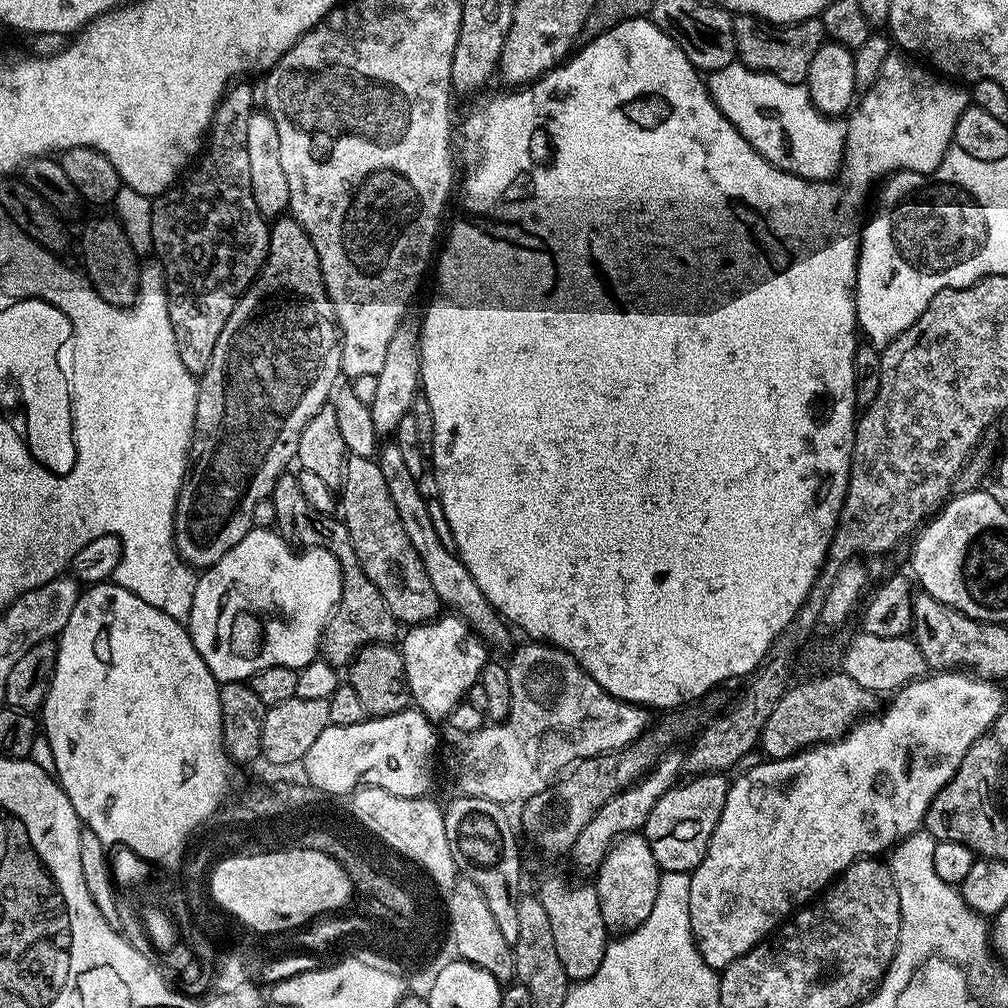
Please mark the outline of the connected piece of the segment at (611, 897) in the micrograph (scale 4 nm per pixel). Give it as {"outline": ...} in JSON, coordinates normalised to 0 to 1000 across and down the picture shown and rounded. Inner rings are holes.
{"outline":[[[625,825],[611,830],[589,869],[597,915],[604,926],[627,925],[641,915],[645,903],[649,903],[649,891],[653,891],[655,866],[655,860],[649,855],[649,847],[645,847],[643,832],[638,827]]]}

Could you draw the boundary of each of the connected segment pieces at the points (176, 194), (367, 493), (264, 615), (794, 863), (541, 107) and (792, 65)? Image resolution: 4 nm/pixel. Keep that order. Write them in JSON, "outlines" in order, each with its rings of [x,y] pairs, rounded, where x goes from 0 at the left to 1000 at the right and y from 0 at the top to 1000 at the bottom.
{"outlines":[[[[246,81],[231,82],[216,101],[210,114],[210,126],[204,132],[204,150],[197,156],[198,164],[196,159],[193,166],[170,188],[168,194],[160,192],[154,195],[151,203],[151,245],[154,253],[159,253],[160,260],[164,262],[162,265],[165,267],[165,289],[173,339],[177,339],[177,352],[185,367],[188,367],[195,375],[201,373],[204,363],[208,363],[212,339],[216,339],[216,331],[220,331],[224,315],[228,315],[235,298],[257,274],[258,266],[266,254],[268,222],[250,195],[248,157],[244,153],[244,128],[255,106],[256,95],[250,92],[248,84],[242,82]]],[[[350,451],[342,455],[335,508],[345,524],[355,558],[363,565],[363,573],[375,581],[375,589],[379,589],[387,609],[401,621],[424,619],[438,610],[435,589],[431,589],[423,562],[419,562],[419,554],[415,554],[411,542],[407,542],[407,534],[403,534],[403,526],[399,526],[399,518],[395,518],[395,506],[387,498],[387,486],[383,486],[379,466],[372,455]]],[[[252,522],[246,527],[244,534],[240,534],[240,538],[236,538],[236,542],[232,542],[232,546],[220,550],[220,554],[215,560],[211,560],[209,563],[197,568],[194,584],[192,585],[192,601],[187,610],[185,622],[190,628],[190,636],[196,645],[196,649],[200,649],[204,661],[212,669],[215,677],[228,675],[242,677],[252,669],[256,669],[256,665],[264,665],[264,661],[288,661],[297,665],[302,663],[309,655],[314,654],[321,623],[325,619],[325,614],[329,612],[329,607],[333,603],[333,598],[337,596],[338,589],[339,565],[337,564],[337,556],[334,552],[327,550],[322,544],[295,546],[291,541],[285,540],[278,533],[278,529],[269,523],[258,524]]],[[[933,665],[928,669],[918,669],[912,675],[897,680],[882,694],[885,695],[882,696],[878,706],[873,704],[854,713],[846,718],[844,725],[834,730],[832,734],[820,738],[808,738],[805,742],[799,742],[779,754],[759,753],[752,760],[735,765],[735,770],[723,777],[716,812],[704,831],[696,855],[685,867],[687,870],[685,875],[687,927],[690,930],[690,939],[693,940],[700,958],[711,962],[722,960],[724,954],[736,950],[736,946],[743,944],[763,927],[769,926],[774,918],[787,908],[788,903],[793,903],[803,895],[809,894],[848,853],[872,850],[888,841],[903,827],[914,824],[923,796],[938,782],[942,772],[946,772],[962,740],[967,734],[974,732],[974,728],[979,724],[976,718],[976,673],[956,665]]],[[[632,18],[632,19],[630,19],[630,20],[622,20],[622,21],[621,21],[621,22],[617,22],[617,23],[616,23],[616,24],[614,24],[614,25],[613,25],[613,26],[609,26],[609,27],[608,27],[608,28],[606,28],[606,29],[605,29],[605,31],[604,31],[604,32],[602,32],[602,33],[601,33],[601,34],[597,34],[597,35],[596,35],[596,36],[589,36],[589,37],[586,37],[586,39],[584,39],[584,40],[583,40],[583,41],[582,41],[582,43],[583,43],[583,45],[581,45],[581,46],[580,46],[580,48],[579,48],[579,49],[577,49],[577,50],[576,50],[576,52],[575,52],[575,53],[573,53],[573,52],[574,52],[574,51],[572,51],[572,52],[571,52],[571,53],[570,53],[570,54],[567,54],[567,55],[564,55],[564,56],[563,56],[563,57],[563,57],[563,59],[561,59],[561,60],[560,60],[560,61],[559,61],[559,63],[557,63],[557,63],[556,63],[556,64],[555,64],[555,65],[553,65],[553,66],[551,66],[551,67],[549,67],[549,68],[548,68],[548,70],[547,70],[547,71],[542,71],[542,72],[540,72],[540,74],[539,74],[539,75],[537,75],[537,76],[536,76],[536,78],[534,78],[534,79],[530,79],[530,80],[528,80],[528,82],[527,82],[527,83],[521,83],[521,84],[519,84],[519,85],[516,85],[516,86],[513,86],[513,87],[512,87],[512,88],[511,88],[511,89],[504,89],[504,92],[502,92],[502,93],[501,93],[501,95],[488,95],[488,96],[486,96],[486,97],[485,97],[485,99],[484,99],[484,100],[482,100],[482,101],[481,101],[481,103],[480,103],[480,108],[478,108],[478,109],[477,109],[477,111],[476,111],[476,112],[474,112],[474,113],[473,113],[473,115],[472,115],[472,116],[470,116],[470,117],[469,117],[469,119],[468,119],[468,123],[469,123],[469,125],[470,125],[470,126],[472,126],[472,156],[470,156],[470,157],[469,157],[469,159],[468,159],[468,164],[466,164],[466,165],[465,165],[465,167],[464,167],[464,176],[462,176],[462,177],[461,177],[461,179],[460,179],[460,191],[458,191],[458,192],[457,192],[457,194],[456,194],[456,210],[457,210],[457,214],[456,214],[456,215],[454,215],[454,216],[453,216],[453,218],[452,218],[452,219],[450,219],[450,220],[449,220],[449,222],[448,222],[448,227],[446,227],[446,228],[445,228],[445,230],[444,230],[444,235],[442,235],[442,236],[441,236],[441,238],[440,238],[440,247],[438,247],[438,248],[438,248],[438,250],[437,250],[437,247],[436,247],[436,250],[435,250],[435,258],[436,258],[436,254],[437,254],[437,263],[435,263],[435,264],[434,264],[434,266],[433,266],[433,295],[431,295],[431,296],[430,296],[430,298],[429,298],[429,303],[427,303],[427,304],[426,304],[426,306],[425,306],[425,307],[423,307],[423,308],[422,308],[422,310],[421,310],[421,317],[420,317],[420,316],[419,316],[419,320],[418,320],[418,321],[417,321],[417,380],[418,380],[418,382],[419,382],[419,391],[420,391],[420,392],[421,392],[421,393],[422,393],[422,394],[423,394],[423,395],[424,395],[424,396],[425,396],[425,398],[426,398],[426,399],[427,399],[427,411],[428,411],[428,412],[429,412],[429,414],[430,414],[430,415],[431,415],[431,437],[430,437],[430,442],[429,442],[429,444],[428,444],[428,445],[427,445],[427,464],[428,464],[428,467],[429,467],[429,468],[430,468],[430,469],[431,469],[431,471],[432,471],[432,474],[433,474],[433,478],[434,478],[434,493],[435,493],[435,499],[436,499],[436,500],[437,500],[437,501],[438,501],[438,502],[438,502],[438,506],[439,506],[439,507],[440,507],[440,509],[441,509],[441,510],[442,510],[442,518],[446,518],[446,530],[447,530],[447,531],[448,531],[448,533],[449,533],[449,534],[450,534],[450,538],[451,538],[451,539],[452,539],[452,543],[451,543],[451,545],[450,545],[450,547],[451,547],[451,549],[452,549],[452,551],[453,551],[453,552],[455,552],[455,553],[456,553],[456,556],[457,556],[457,558],[458,558],[458,559],[459,559],[459,560],[460,560],[460,561],[461,561],[461,562],[462,562],[462,565],[466,565],[466,573],[470,573],[470,577],[474,577],[474,585],[478,585],[478,589],[482,589],[482,593],[483,593],[483,594],[484,594],[484,595],[485,595],[485,597],[486,597],[486,598],[487,598],[487,599],[489,599],[489,600],[490,600],[490,602],[492,602],[492,605],[493,605],[493,607],[495,607],[495,608],[496,608],[496,610],[497,610],[497,611],[499,611],[499,612],[500,612],[500,614],[501,614],[501,616],[503,616],[503,618],[504,618],[504,619],[505,619],[505,620],[508,620],[508,621],[511,621],[511,619],[513,619],[513,621],[514,621],[514,622],[516,622],[516,623],[517,623],[517,625],[518,625],[518,626],[520,626],[520,627],[521,627],[521,629],[522,629],[522,630],[524,630],[524,631],[521,631],[521,632],[524,632],[524,633],[527,633],[527,634],[528,634],[528,635],[529,635],[529,636],[532,636],[532,637],[539,637],[539,638],[542,638],[542,639],[549,639],[549,641],[550,641],[550,642],[552,642],[552,643],[557,643],[557,644],[558,644],[558,645],[562,645],[562,646],[563,646],[563,647],[564,647],[564,649],[566,649],[566,650],[567,650],[567,651],[568,651],[568,652],[569,652],[569,653],[570,653],[570,654],[571,654],[571,656],[573,656],[573,657],[574,657],[574,658],[575,658],[575,663],[576,663],[576,664],[577,664],[577,665],[581,665],[581,669],[585,669],[585,673],[589,673],[589,677],[593,677],[593,681],[597,681],[597,685],[601,685],[601,686],[602,686],[602,687],[603,687],[603,688],[605,688],[605,688],[606,688],[606,689],[607,689],[607,690],[608,690],[608,691],[609,691],[609,692],[613,692],[613,693],[614,693],[614,694],[620,694],[620,695],[621,695],[621,696],[625,696],[625,697],[626,697],[626,698],[633,698],[633,699],[635,699],[635,701],[637,701],[637,702],[641,702],[641,703],[644,703],[644,704],[650,704],[650,702],[663,702],[663,703],[659,703],[659,704],[671,704],[671,703],[674,703],[674,702],[671,702],[671,701],[673,701],[673,700],[674,700],[674,698],[683,698],[683,697],[685,697],[685,696],[686,696],[686,694],[690,694],[690,693],[692,693],[692,692],[693,692],[693,690],[694,690],[694,693],[695,693],[695,692],[698,692],[698,691],[701,691],[701,689],[702,689],[702,688],[703,688],[703,687],[705,687],[705,686],[707,686],[707,684],[709,684],[709,683],[710,683],[710,682],[711,682],[711,681],[714,681],[714,678],[716,678],[716,677],[717,677],[717,675],[726,675],[726,674],[728,674],[728,673],[729,673],[729,671],[738,671],[738,672],[737,672],[737,673],[742,673],[742,672],[745,672],[745,670],[746,670],[746,668],[747,668],[747,667],[749,667],[749,666],[750,666],[750,664],[751,664],[751,663],[753,663],[753,662],[754,662],[754,660],[755,660],[755,659],[757,659],[757,658],[758,658],[758,656],[759,656],[759,654],[760,654],[760,652],[761,652],[761,650],[762,650],[762,648],[763,648],[763,647],[765,647],[765,645],[766,645],[766,639],[767,639],[767,638],[768,638],[768,636],[770,636],[770,635],[771,635],[771,633],[773,633],[773,631],[774,631],[774,627],[775,627],[775,625],[777,625],[777,623],[778,623],[778,622],[780,622],[780,620],[782,620],[782,618],[784,618],[784,616],[786,616],[786,614],[788,614],[788,612],[790,612],[790,610],[791,610],[791,609],[792,609],[792,605],[793,605],[793,604],[794,604],[794,603],[795,603],[795,601],[796,601],[796,600],[798,600],[798,595],[799,595],[799,594],[800,594],[800,593],[801,593],[801,592],[802,592],[802,590],[803,590],[803,589],[804,589],[804,585],[805,585],[805,584],[806,584],[806,582],[807,582],[807,581],[808,581],[808,577],[809,577],[809,576],[810,576],[810,572],[811,572],[811,571],[813,571],[813,570],[813,570],[813,565],[814,565],[814,563],[816,563],[816,563],[817,563],[817,557],[818,557],[818,556],[820,556],[820,554],[821,554],[821,544],[822,544],[822,542],[824,542],[824,541],[825,541],[825,531],[826,531],[826,530],[827,530],[827,526],[828,526],[828,525],[829,525],[829,519],[830,519],[830,518],[831,518],[831,514],[832,514],[832,513],[833,513],[833,507],[834,507],[834,506],[835,506],[835,498],[836,498],[836,497],[837,497],[837,491],[838,491],[838,490],[839,490],[839,486],[840,486],[840,485],[841,485],[841,467],[842,467],[842,466],[843,466],[843,462],[844,462],[844,461],[845,461],[845,436],[846,436],[846,435],[848,435],[848,433],[849,433],[849,418],[850,418],[850,416],[851,416],[851,406],[850,406],[850,403],[849,403],[849,392],[848,392],[848,391],[847,391],[847,355],[848,355],[848,353],[849,353],[849,347],[850,347],[850,344],[851,344],[851,336],[850,336],[850,337],[849,337],[849,333],[850,333],[850,334],[851,334],[851,322],[850,322],[850,320],[849,320],[849,292],[848,292],[848,289],[849,289],[849,255],[850,255],[850,253],[851,253],[851,251],[852,251],[852,249],[853,249],[853,231],[854,231],[854,229],[855,229],[855,213],[854,213],[854,214],[853,214],[853,209],[855,209],[855,208],[856,208],[856,206],[857,206],[857,197],[859,197],[859,196],[860,196],[860,194],[861,194],[861,189],[863,189],[863,188],[864,188],[864,187],[865,187],[865,182],[867,182],[867,181],[868,181],[868,179],[870,179],[870,181],[873,181],[873,180],[876,180],[876,179],[877,179],[877,178],[878,178],[878,177],[880,177],[880,176],[882,176],[882,175],[884,175],[884,174],[885,174],[885,172],[886,172],[886,171],[916,171],[916,172],[918,172],[918,173],[925,173],[925,172],[928,172],[928,169],[929,169],[929,166],[930,166],[930,165],[931,165],[931,164],[933,164],[933,162],[934,162],[934,161],[935,161],[935,157],[936,157],[936,156],[937,156],[937,154],[938,154],[938,153],[938,153],[938,152],[939,152],[939,151],[940,151],[940,148],[941,148],[941,147],[943,147],[943,146],[945,146],[945,143],[946,143],[946,136],[947,136],[947,133],[948,133],[948,122],[949,122],[949,121],[950,121],[950,117],[954,117],[954,113],[955,113],[955,112],[956,112],[956,110],[957,110],[957,109],[958,109],[958,108],[960,108],[960,107],[961,107],[961,106],[962,106],[962,95],[961,95],[961,92],[960,92],[960,91],[959,91],[959,90],[957,90],[957,88],[956,88],[956,91],[955,91],[955,89],[954,89],[954,88],[952,88],[952,87],[947,87],[947,85],[946,85],[946,84],[944,84],[944,83],[939,83],[939,81],[940,81],[940,82],[944,82],[944,81],[941,81],[941,80],[940,80],[940,79],[939,79],[939,78],[937,78],[937,77],[934,77],[934,76],[933,76],[933,75],[932,75],[932,74],[930,74],[930,72],[929,72],[929,71],[928,71],[928,70],[925,70],[925,69],[922,69],[922,68],[921,68],[921,67],[920,67],[920,66],[918,66],[918,64],[917,64],[917,63],[916,63],[916,63],[913,63],[913,63],[914,63],[914,64],[913,64],[913,63],[908,63],[908,62],[907,62],[907,61],[905,61],[905,60],[908,60],[908,59],[905,59],[905,58],[902,58],[902,57],[901,57],[901,56],[900,56],[900,55],[897,55],[897,54],[892,54],[892,55],[893,55],[893,56],[889,56],[889,55],[890,55],[890,54],[882,54],[882,56],[881,56],[881,57],[880,57],[880,58],[879,58],[879,65],[875,65],[875,73],[871,73],[871,81],[867,81],[867,85],[866,85],[866,86],[865,86],[865,87],[862,87],[862,88],[861,88],[861,90],[860,90],[860,91],[858,91],[858,92],[856,92],[856,94],[854,94],[854,95],[853,95],[853,96],[852,96],[852,99],[851,99],[851,102],[850,102],[850,103],[849,103],[849,104],[848,104],[848,107],[847,107],[847,110],[846,110],[846,111],[845,111],[845,112],[844,112],[844,114],[842,114],[842,115],[841,115],[841,116],[840,116],[840,119],[839,119],[839,126],[840,126],[840,128],[841,128],[841,132],[840,132],[840,133],[839,133],[839,141],[838,141],[838,142],[837,142],[837,158],[836,158],[836,160],[835,160],[835,162],[834,162],[834,164],[833,164],[833,169],[832,169],[832,172],[831,172],[831,180],[832,180],[832,179],[833,179],[833,183],[829,183],[829,182],[830,182],[830,180],[829,180],[829,179],[828,179],[828,178],[823,178],[823,179],[801,179],[801,178],[800,178],[800,177],[796,177],[796,176],[795,176],[795,175],[785,175],[785,173],[783,173],[783,171],[778,171],[778,170],[776,170],[776,169],[775,169],[775,167],[769,167],[769,165],[768,165],[768,164],[766,164],[766,163],[765,163],[765,161],[763,161],[763,159],[761,159],[761,158],[760,158],[760,157],[756,157],[756,153],[752,153],[752,149],[748,149],[748,145],[744,145],[744,141],[740,141],[740,137],[736,137],[736,133],[732,133],[732,129],[731,129],[731,128],[730,128],[730,127],[729,127],[729,125],[727,125],[727,124],[726,124],[726,123],[725,123],[725,121],[723,121],[723,120],[722,120],[722,119],[721,119],[721,118],[720,118],[720,117],[719,117],[719,115],[718,115],[718,114],[717,114],[717,113],[716,113],[716,109],[712,109],[712,105],[711,105],[711,104],[710,104],[710,102],[709,102],[709,101],[708,101],[708,100],[707,100],[707,99],[706,99],[706,94],[704,94],[704,92],[703,92],[703,91],[702,91],[702,84],[701,84],[701,82],[700,82],[700,79],[699,79],[699,76],[698,76],[698,75],[697,75],[697,74],[695,74],[695,72],[694,72],[694,71],[693,71],[693,70],[692,70],[692,69],[691,69],[691,67],[690,67],[690,66],[689,66],[689,65],[688,65],[688,64],[687,64],[687,63],[686,63],[686,62],[685,62],[685,58],[681,58],[681,54],[677,54],[677,50],[676,50],[676,49],[675,49],[675,47],[674,47],[674,46],[672,46],[672,45],[671,45],[671,43],[670,43],[670,42],[668,42],[668,40],[667,40],[667,39],[665,39],[665,37],[663,37],[663,36],[662,36],[662,35],[661,35],[661,34],[657,34],[657,30],[653,30],[653,26],[649,26],[649,25],[648,25],[648,24],[647,24],[647,22],[646,22],[646,19],[643,19],[643,18]]],[[[730,14],[726,16],[728,42],[733,63],[759,71],[776,81],[798,83],[804,73],[804,61],[819,42],[817,23],[812,18],[797,20],[791,24],[763,24],[751,16]]]]}

